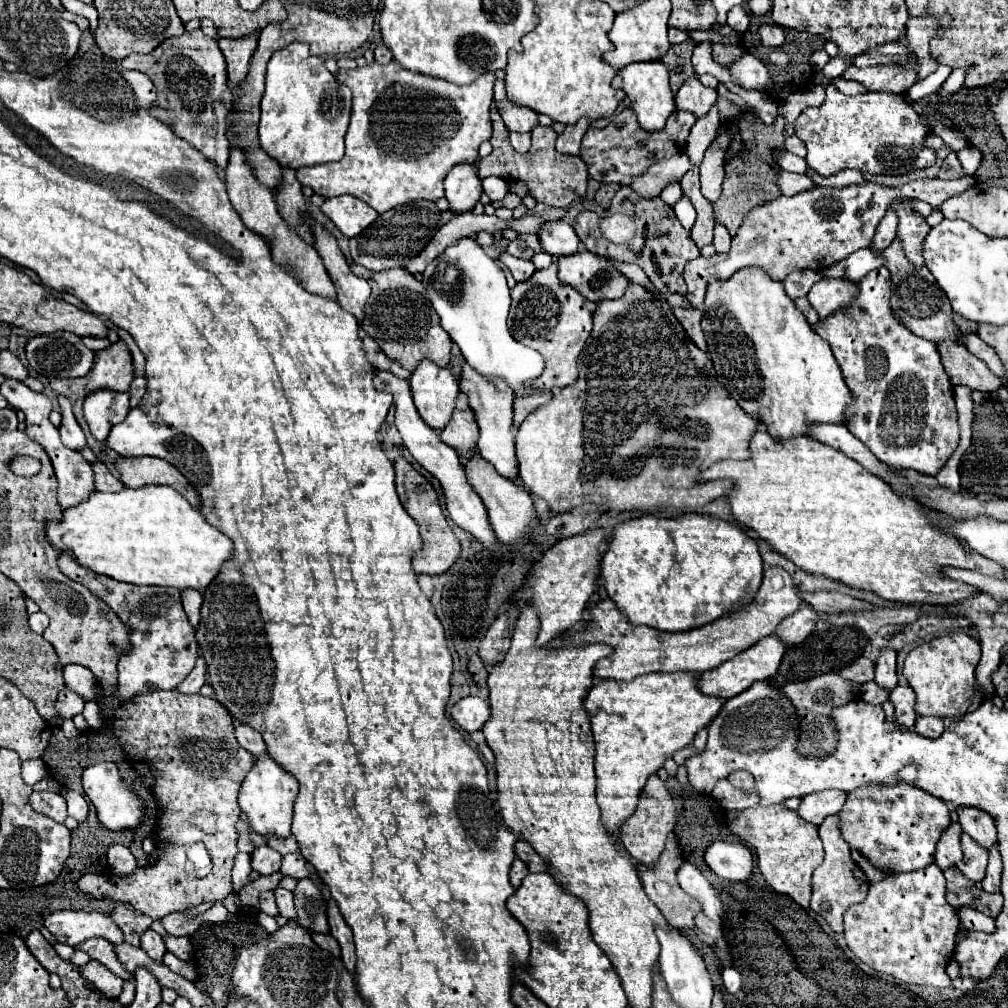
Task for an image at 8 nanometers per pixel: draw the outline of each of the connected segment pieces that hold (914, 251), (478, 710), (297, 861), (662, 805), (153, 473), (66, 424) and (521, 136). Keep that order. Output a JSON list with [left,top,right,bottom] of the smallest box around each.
[[890,199,930,267],[452,697,490,733],[280,853,310,879],[620,773,676,867],[116,457,200,507],[58,395,86,451],[510,133,530,153]]

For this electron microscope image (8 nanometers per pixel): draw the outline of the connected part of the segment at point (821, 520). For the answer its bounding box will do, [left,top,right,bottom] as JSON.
[696,429,1004,605]

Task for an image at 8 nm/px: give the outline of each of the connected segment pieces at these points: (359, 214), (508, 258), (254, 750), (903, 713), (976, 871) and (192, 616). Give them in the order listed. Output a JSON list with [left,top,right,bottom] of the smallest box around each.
[[320,195,378,237],[500,251,536,281],[234,721,266,757],[890,685,916,729],[956,833,988,881],[182,589,202,629]]

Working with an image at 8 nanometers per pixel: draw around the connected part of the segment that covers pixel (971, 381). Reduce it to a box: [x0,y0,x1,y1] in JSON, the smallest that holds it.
[938,341,1002,393]

